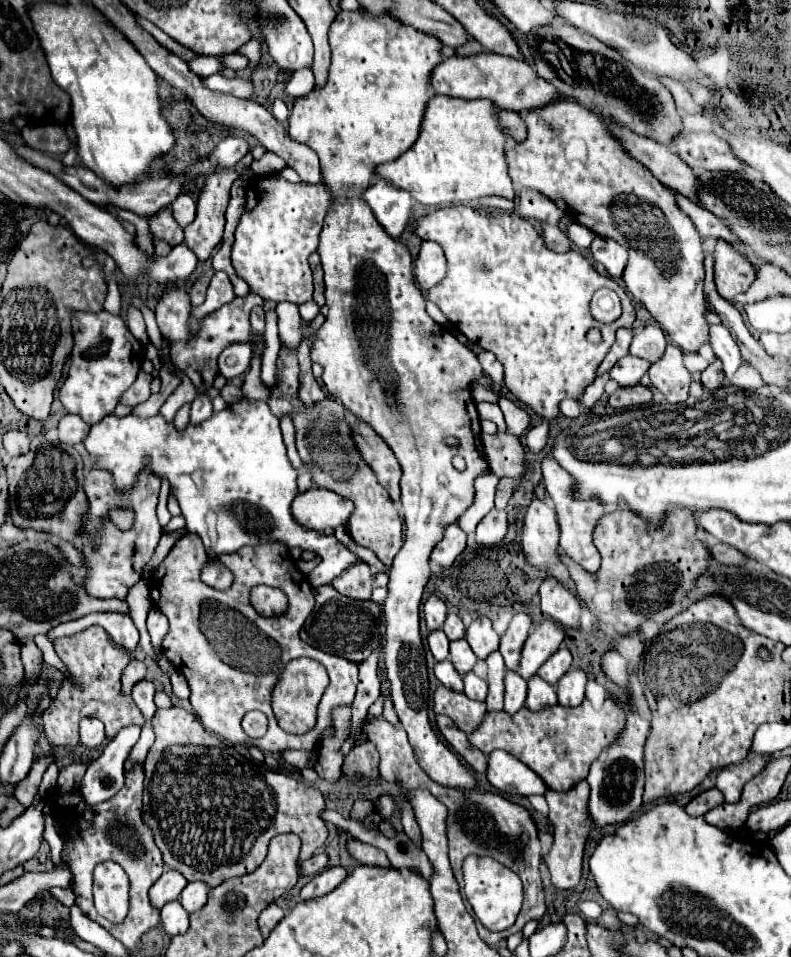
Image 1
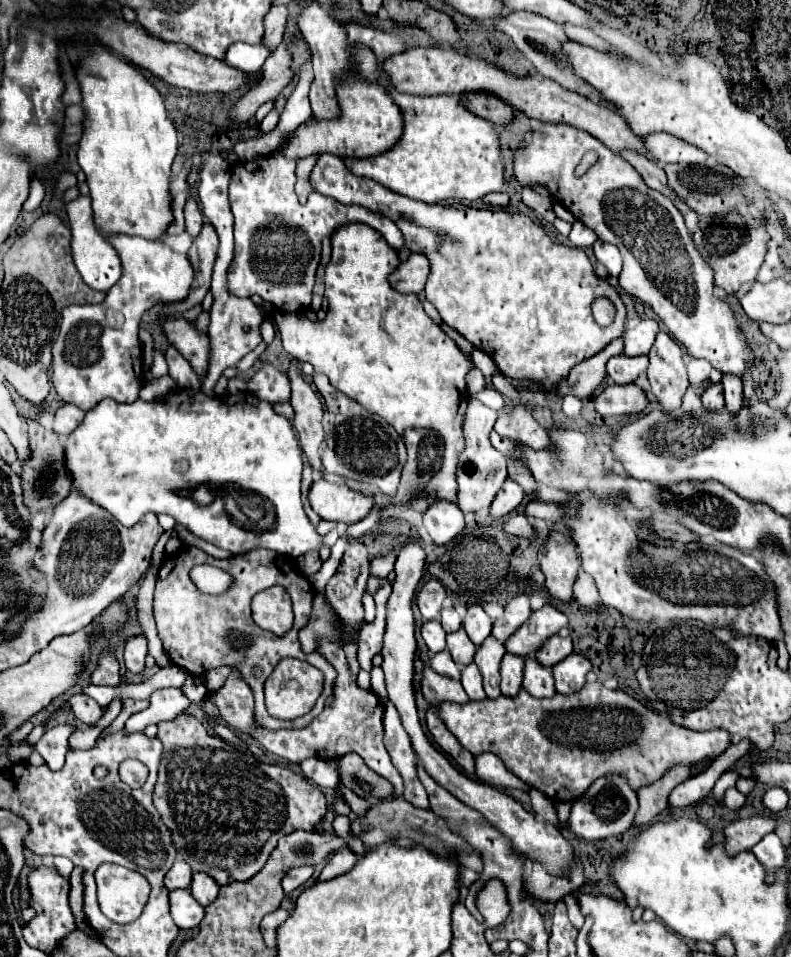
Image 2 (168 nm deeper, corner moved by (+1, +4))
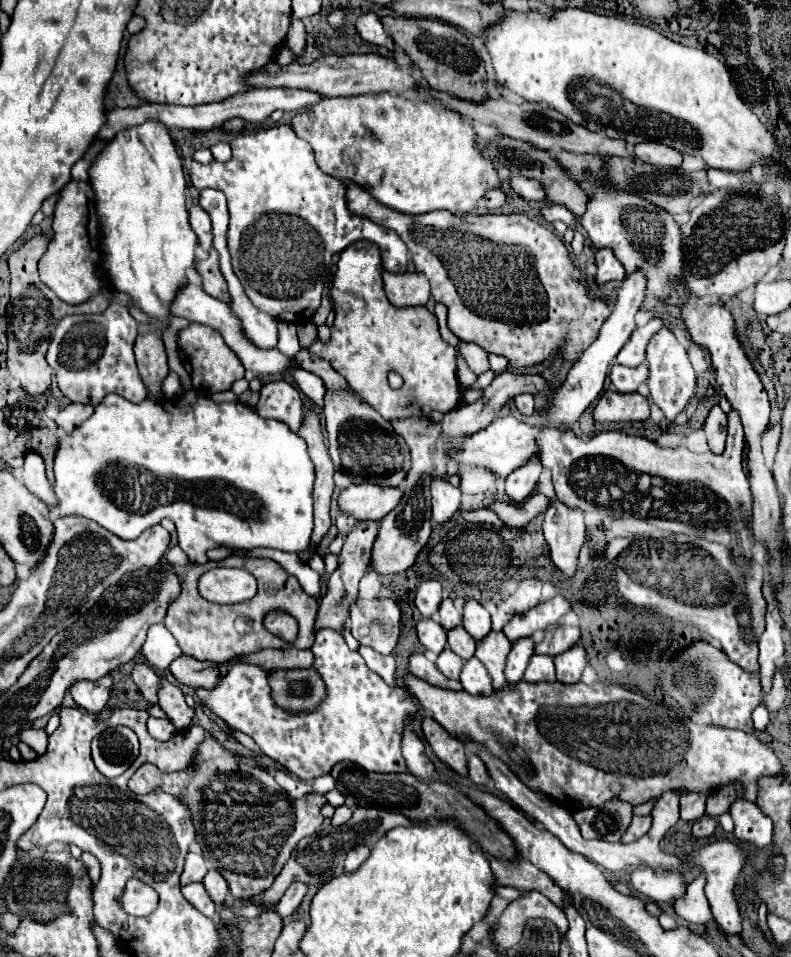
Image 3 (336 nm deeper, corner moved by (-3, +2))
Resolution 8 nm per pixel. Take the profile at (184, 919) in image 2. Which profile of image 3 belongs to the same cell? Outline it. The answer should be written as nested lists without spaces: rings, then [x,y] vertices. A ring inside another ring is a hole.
[[[192,883],[192,885],[184,885],[182,887],[184,897],[188,899],[188,903],[196,905],[196,909],[200,913],[204,913],[206,917],[214,917],[214,901],[210,899],[210,895],[206,893],[202,883]]]

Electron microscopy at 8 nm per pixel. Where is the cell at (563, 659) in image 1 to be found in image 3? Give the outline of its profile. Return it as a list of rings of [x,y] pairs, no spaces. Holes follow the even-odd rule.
[[[552,625],[544,631],[544,639],[536,645],[536,653],[544,655],[560,655],[574,647],[580,641],[580,627],[572,625]]]

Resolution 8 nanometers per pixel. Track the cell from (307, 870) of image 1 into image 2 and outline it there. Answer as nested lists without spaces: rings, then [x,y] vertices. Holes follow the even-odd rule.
[[[298,867],[298,869],[288,871],[288,875],[282,879],[282,887],[284,887],[284,891],[290,893],[290,891],[294,891],[296,887],[304,885],[304,883],[312,877],[312,873],[314,873],[312,867]]]

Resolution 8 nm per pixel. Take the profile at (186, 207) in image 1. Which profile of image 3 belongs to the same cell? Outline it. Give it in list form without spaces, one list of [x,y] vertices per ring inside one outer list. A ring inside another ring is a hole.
[[[194,205],[190,209],[190,227],[192,231],[198,235],[200,247],[208,253],[212,249],[212,229],[210,229],[210,217],[204,209],[200,209],[200,205]]]

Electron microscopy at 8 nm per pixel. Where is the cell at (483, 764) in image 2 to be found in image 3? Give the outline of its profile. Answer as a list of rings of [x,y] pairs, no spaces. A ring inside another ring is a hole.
[[[476,755],[468,757],[468,779],[470,779],[474,785],[486,785],[486,783],[490,781],[484,763],[482,763],[480,757],[476,757]]]

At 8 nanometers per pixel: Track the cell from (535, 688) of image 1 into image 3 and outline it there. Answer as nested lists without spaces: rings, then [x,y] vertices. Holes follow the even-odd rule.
[[[534,655],[526,667],[524,673],[524,681],[528,683],[540,683],[540,681],[556,681],[556,673],[554,673],[554,663],[552,657],[548,655]]]

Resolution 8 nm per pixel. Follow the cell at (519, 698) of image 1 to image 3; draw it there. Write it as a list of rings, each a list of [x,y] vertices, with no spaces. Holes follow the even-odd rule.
[[[522,637],[520,641],[512,643],[512,649],[510,649],[508,659],[506,659],[506,671],[504,671],[508,683],[518,683],[522,679],[532,655],[534,655],[532,637],[528,637],[528,639]]]

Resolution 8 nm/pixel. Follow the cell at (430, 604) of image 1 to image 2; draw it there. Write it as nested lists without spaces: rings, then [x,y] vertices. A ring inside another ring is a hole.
[[[430,579],[428,583],[424,583],[424,587],[418,593],[418,601],[416,601],[418,603],[418,609],[422,613],[422,619],[424,621],[438,619],[444,599],[446,599],[446,589],[442,587],[440,581]]]

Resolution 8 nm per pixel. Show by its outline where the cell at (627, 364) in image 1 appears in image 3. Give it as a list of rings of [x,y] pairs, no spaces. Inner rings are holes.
[[[612,365],[610,369],[610,381],[616,391],[620,393],[634,393],[640,383],[644,383],[648,377],[648,367],[638,365],[638,367],[624,367],[624,365]]]

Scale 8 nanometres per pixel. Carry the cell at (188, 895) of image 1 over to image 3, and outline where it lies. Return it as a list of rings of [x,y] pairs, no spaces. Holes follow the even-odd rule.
[[[210,869],[210,871],[206,873],[206,877],[204,877],[202,883],[204,883],[206,891],[210,893],[210,897],[212,897],[212,901],[214,901],[216,905],[220,905],[220,903],[226,899],[226,895],[228,895],[228,883],[226,883],[226,879],[220,875],[218,869]]]

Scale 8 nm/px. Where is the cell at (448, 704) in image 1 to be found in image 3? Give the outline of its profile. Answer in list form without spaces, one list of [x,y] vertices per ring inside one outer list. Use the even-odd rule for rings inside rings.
[[[412,653],[412,655],[410,655],[410,659],[408,659],[408,669],[410,669],[416,677],[420,677],[420,679],[436,685],[436,687],[454,689],[454,691],[460,691],[460,689],[462,689],[460,681],[454,681],[454,679],[444,677],[444,675],[438,671],[438,667],[436,667],[432,661],[428,661],[422,653]]]

